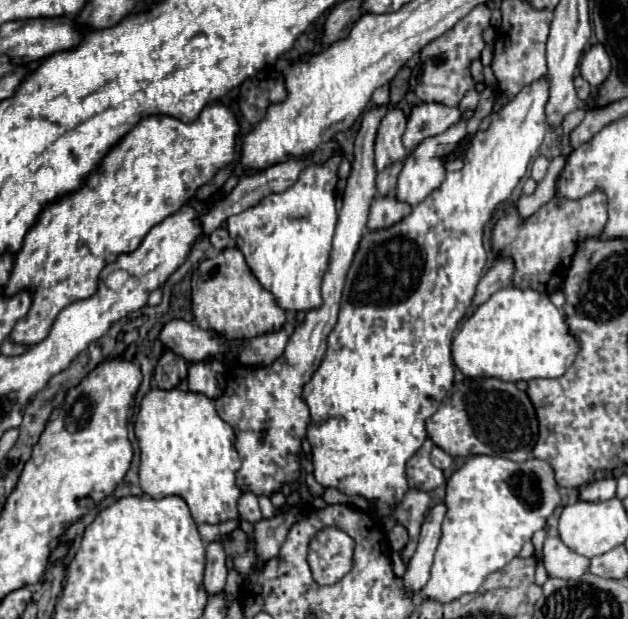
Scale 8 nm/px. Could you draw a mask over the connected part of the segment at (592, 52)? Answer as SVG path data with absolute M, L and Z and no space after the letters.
M600 43L592 45L580 59L580 75L596 89L610 73L610 59Z

